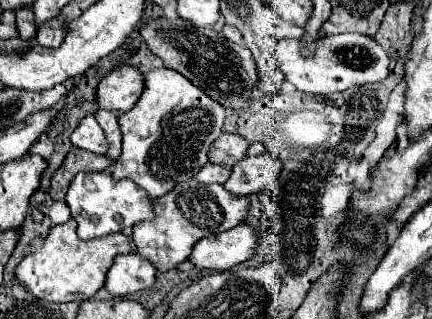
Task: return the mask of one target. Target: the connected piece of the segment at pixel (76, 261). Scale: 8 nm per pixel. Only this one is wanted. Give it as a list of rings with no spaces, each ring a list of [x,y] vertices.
[[[69,220],[65,224],[53,226],[45,238],[41,250],[27,254],[21,264],[17,266],[17,278],[27,286],[27,290],[41,300],[47,302],[83,302],[97,294],[99,288],[105,284],[105,274],[115,262],[115,256],[133,252],[131,238],[123,232],[109,234],[97,240],[83,242],[77,238],[77,222]]]

